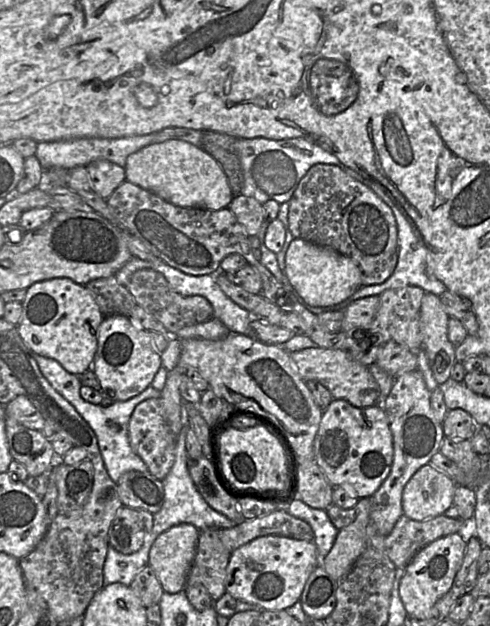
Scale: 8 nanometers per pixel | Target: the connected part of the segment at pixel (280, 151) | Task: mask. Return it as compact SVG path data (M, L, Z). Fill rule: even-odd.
M264 137L238 138L236 142L234 142L234 150L240 159L244 177L240 194L247 197L253 197L260 204L269 200L274 200L281 204L277 218L283 223L285 229L285 242L281 251L276 254L278 267L280 271L283 272L283 279L281 283L285 289L293 294L296 300L311 313L318 315L323 312L333 312L333 310L326 309L326 307L314 307L308 305L298 295L285 275L285 256L290 243L294 239L289 229L288 212L289 201L297 185L313 165L324 163L337 165L338 167L342 166L345 168L345 164L324 148L320 147L311 140L304 138L290 138L282 140L273 140Z

